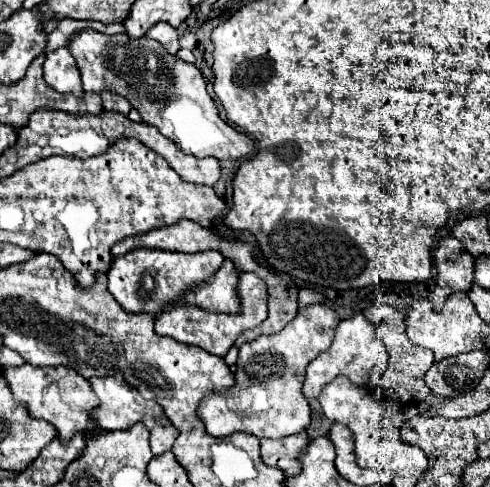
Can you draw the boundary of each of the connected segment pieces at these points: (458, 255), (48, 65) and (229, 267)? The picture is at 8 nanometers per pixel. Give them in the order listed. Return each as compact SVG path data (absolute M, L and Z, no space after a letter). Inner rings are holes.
M446 237L438 243L434 263L438 269L436 293L446 295L446 289L450 289L450 293L470 291L474 283L474 257L456 237Z
M68 47L56 49L46 55L44 79L58 93L74 93L74 95L82 93L80 71Z
M224 259L224 265L214 273L204 285L196 285L196 289L188 289L176 305L200 307L212 313L240 313L240 297L236 293L240 271L232 263L232 259Z

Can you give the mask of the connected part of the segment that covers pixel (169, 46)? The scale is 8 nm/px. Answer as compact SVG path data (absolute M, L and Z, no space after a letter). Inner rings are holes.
M158 23L158 25L154 25L146 35L148 35L150 39L160 41L160 43L166 47L166 51L172 53L172 55L176 55L178 49L180 49L178 31L172 29L172 25L168 25L168 23Z

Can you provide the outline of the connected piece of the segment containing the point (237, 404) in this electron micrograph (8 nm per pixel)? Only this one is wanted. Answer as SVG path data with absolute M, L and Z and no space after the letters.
M330 305L302 307L296 319L276 335L264 335L240 347L236 363L236 385L228 389L226 397L210 393L200 403L198 415L212 437L228 437L232 433L248 433L258 439L282 439L296 435L310 425L310 405L302 395L302 381L306 365L330 347L334 329L340 317Z

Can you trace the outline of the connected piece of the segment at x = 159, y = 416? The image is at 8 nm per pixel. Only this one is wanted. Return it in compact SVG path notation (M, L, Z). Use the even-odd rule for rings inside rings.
M120 373L112 375L112 377L92 377L90 385L94 389L94 393L100 399L100 407L92 413L96 423L106 429L106 431L124 431L130 429L134 423L144 423L150 431L150 445L152 445L152 453L160 455L164 451L172 449L172 443L178 437L178 429L168 421L168 417L164 415L162 407L156 401L146 401L134 387L130 387L124 377Z

